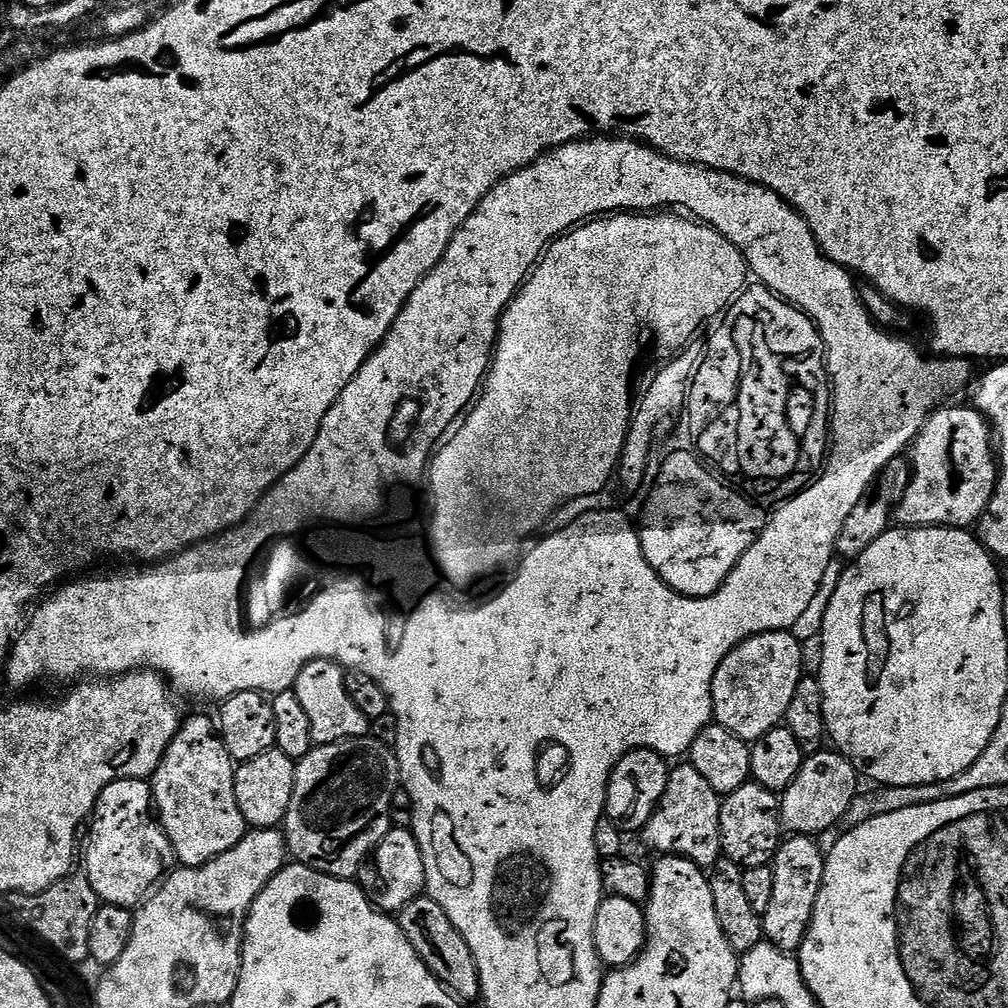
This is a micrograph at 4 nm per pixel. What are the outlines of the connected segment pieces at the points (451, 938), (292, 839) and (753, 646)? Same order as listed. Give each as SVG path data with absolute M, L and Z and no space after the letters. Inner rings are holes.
M427 894L418 897L399 912L398 923L406 934L410 946L414 946L418 955L424 958L425 964L436 975L437 980L443 982L457 997L465 1001L480 996L480 976L476 972L474 954L470 946L466 946L466 938L458 934L454 922L446 918L446 910L442 910L438 902L434 902Z
M371 735L357 740L343 740L313 747L296 765L294 794L286 814L282 831L291 859L297 864L310 866L334 880L351 880L359 877L364 859L371 857L376 847L394 827L392 803L394 794L401 791L399 757L389 745L372 739Z
M791 631L763 632L743 640L718 666L712 683L712 715L715 723L730 730L738 738L755 742L772 728L781 727L786 710L790 706L790 698L794 698L794 690L798 690L798 682L804 679L804 652L801 641L795 640Z

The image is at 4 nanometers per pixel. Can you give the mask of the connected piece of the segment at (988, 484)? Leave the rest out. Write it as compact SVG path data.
M974 406L948 407L937 408L910 445L912 468L910 464L904 497L896 505L894 513L901 525L968 530L979 521L986 506L990 506L998 479L993 429Z

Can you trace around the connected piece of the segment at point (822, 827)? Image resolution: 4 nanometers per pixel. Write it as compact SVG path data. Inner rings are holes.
M821 750L813 752L805 759L800 767L800 773L790 782L790 786L780 796L780 827L785 833L793 836L819 837L819 832L828 832L835 824L843 821L846 810L850 810L850 802L858 795L858 773L853 764L846 757L835 750Z

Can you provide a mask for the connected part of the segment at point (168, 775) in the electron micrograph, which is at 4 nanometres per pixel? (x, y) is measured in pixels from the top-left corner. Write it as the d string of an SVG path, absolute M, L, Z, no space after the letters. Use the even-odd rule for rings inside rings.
M187 717L150 777L158 823L168 835L177 861L185 868L200 868L226 854L226 850L234 850L249 831L234 794L237 765L217 732L213 717Z

